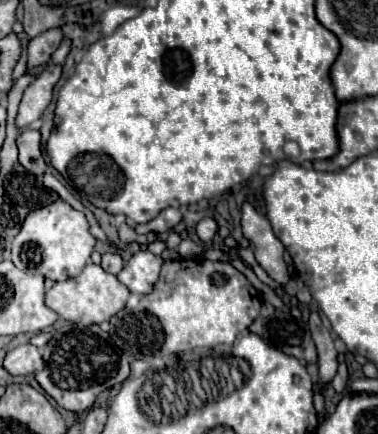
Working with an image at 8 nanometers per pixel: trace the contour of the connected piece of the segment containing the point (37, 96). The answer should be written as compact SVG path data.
M48 63L46 69L42 69L36 75L36 79L26 87L24 97L20 101L20 107L18 107L18 115L16 115L16 127L18 129L26 129L32 121L42 117L44 109L52 101L54 85L58 83L60 73L62 73L60 65Z

